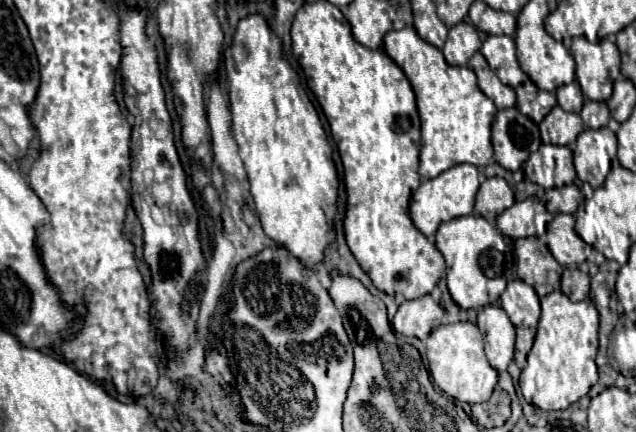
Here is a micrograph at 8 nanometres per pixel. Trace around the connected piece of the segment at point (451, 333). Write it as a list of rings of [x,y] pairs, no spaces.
[[[452,323],[452,325],[440,325],[436,327],[426,341],[426,357],[430,363],[430,371],[434,377],[434,383],[452,399],[466,401],[470,405],[488,401],[496,383],[498,383],[498,371],[486,361],[484,355],[484,339],[480,337],[480,331],[474,323]]]

